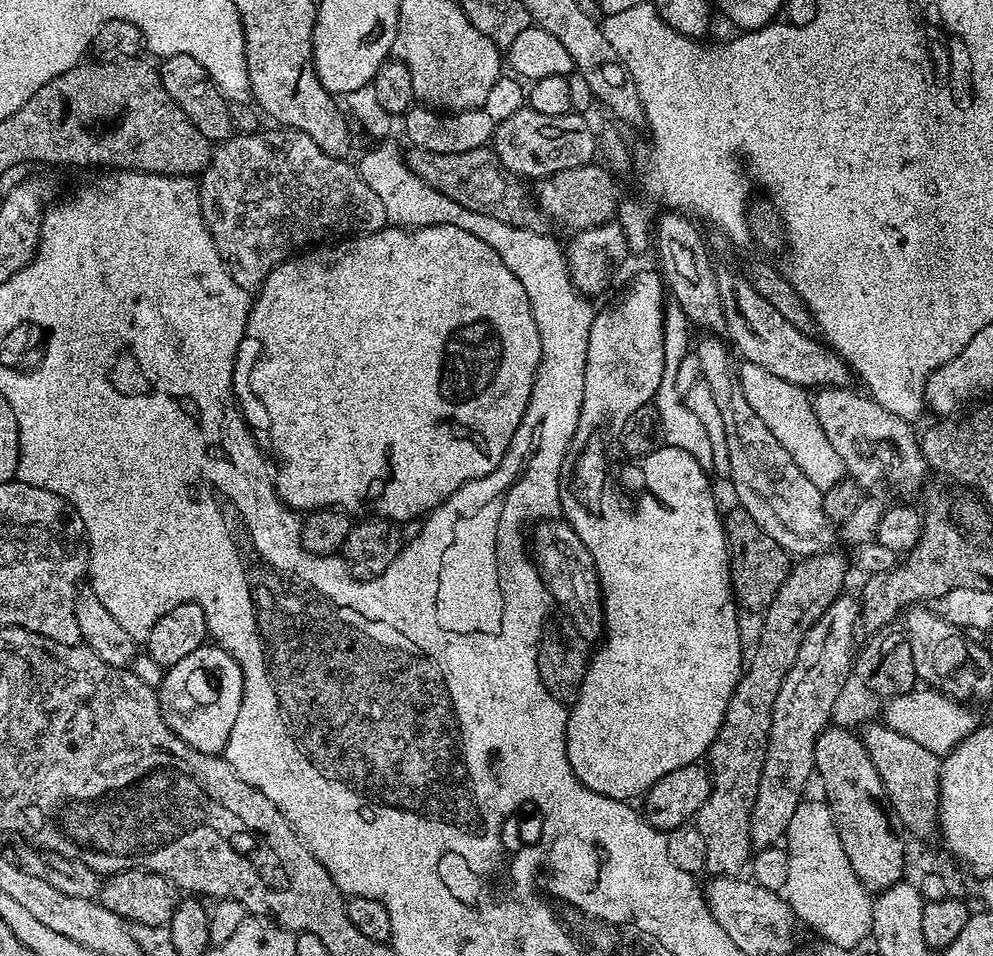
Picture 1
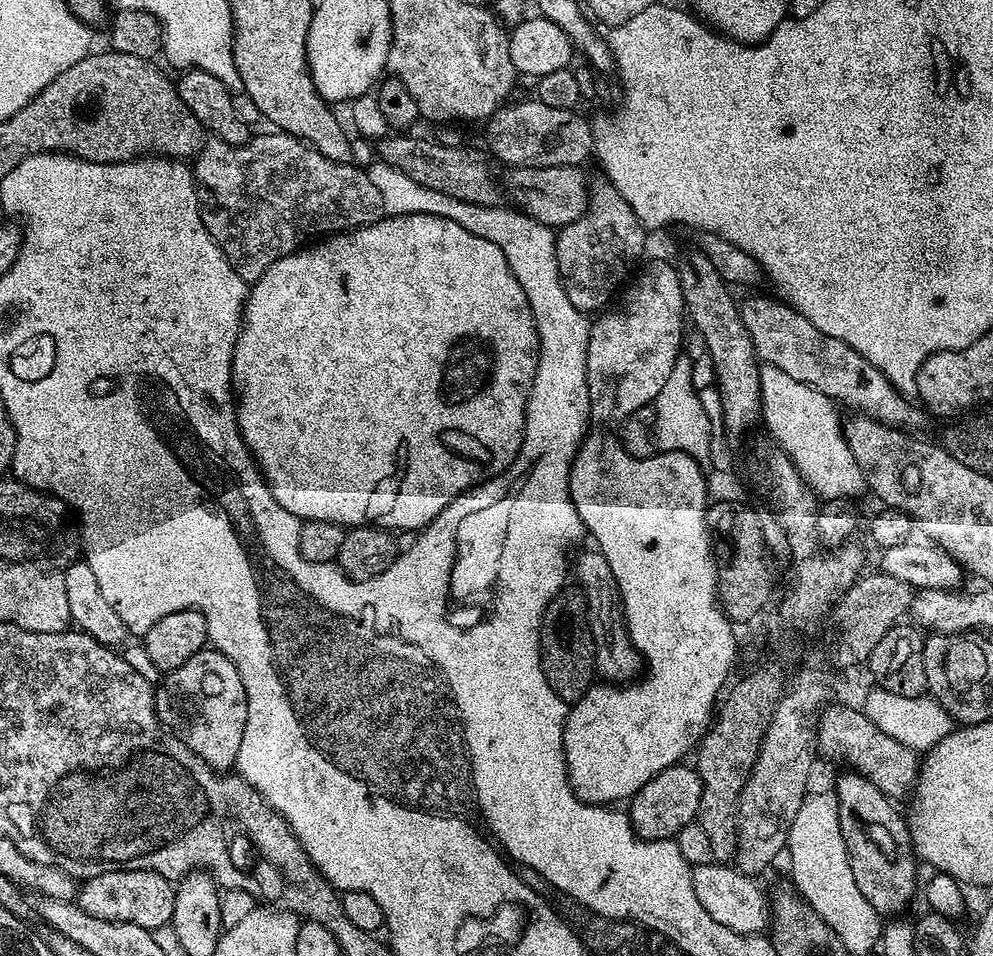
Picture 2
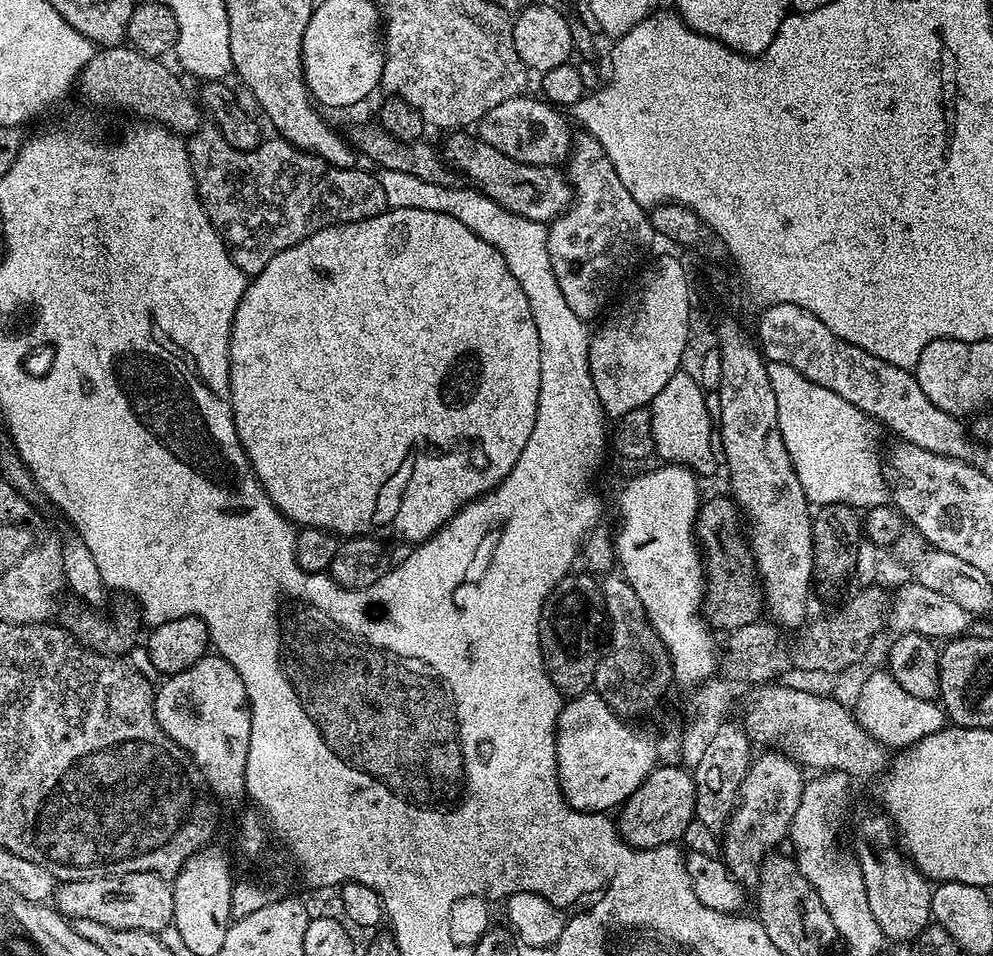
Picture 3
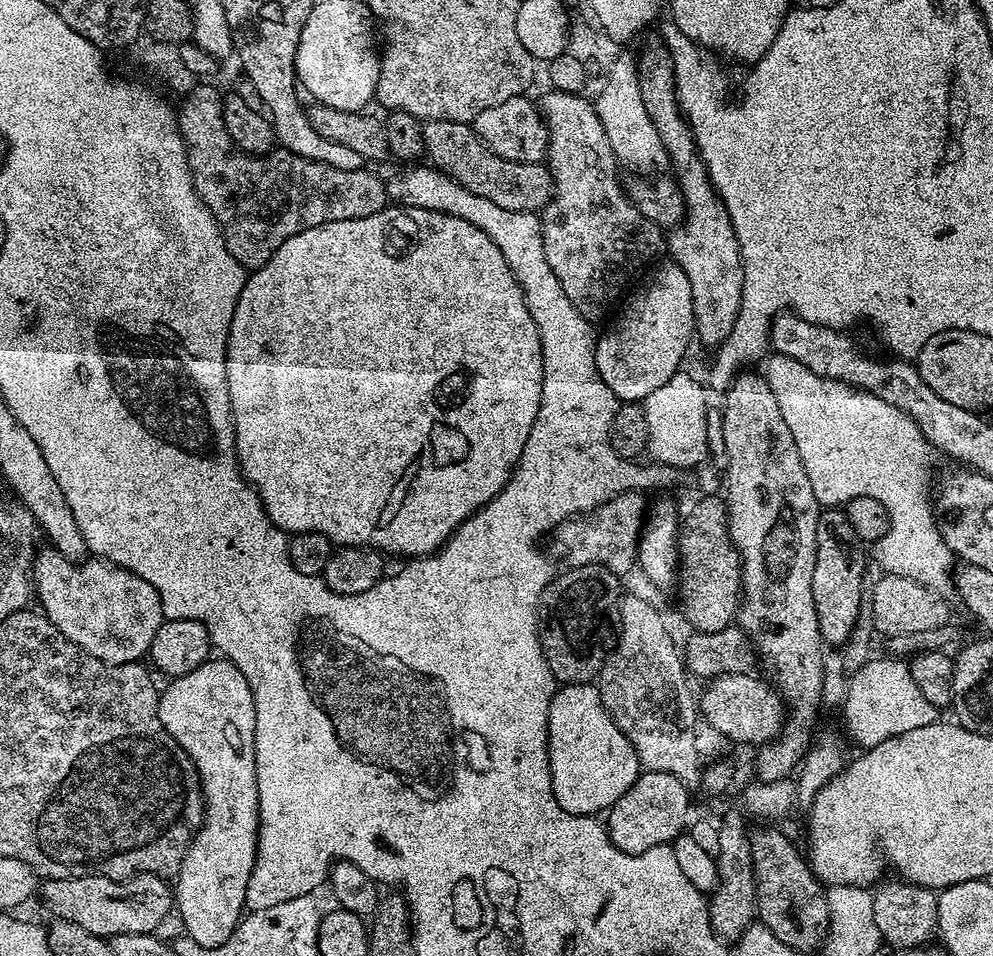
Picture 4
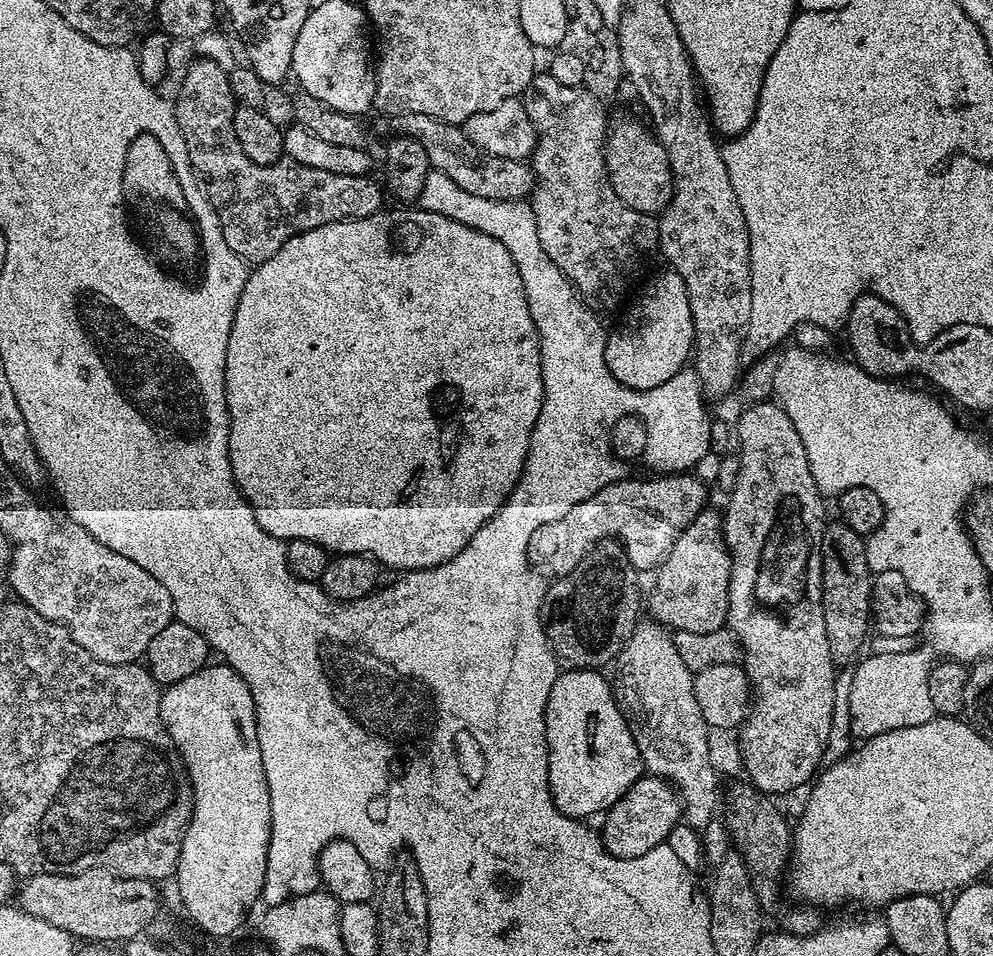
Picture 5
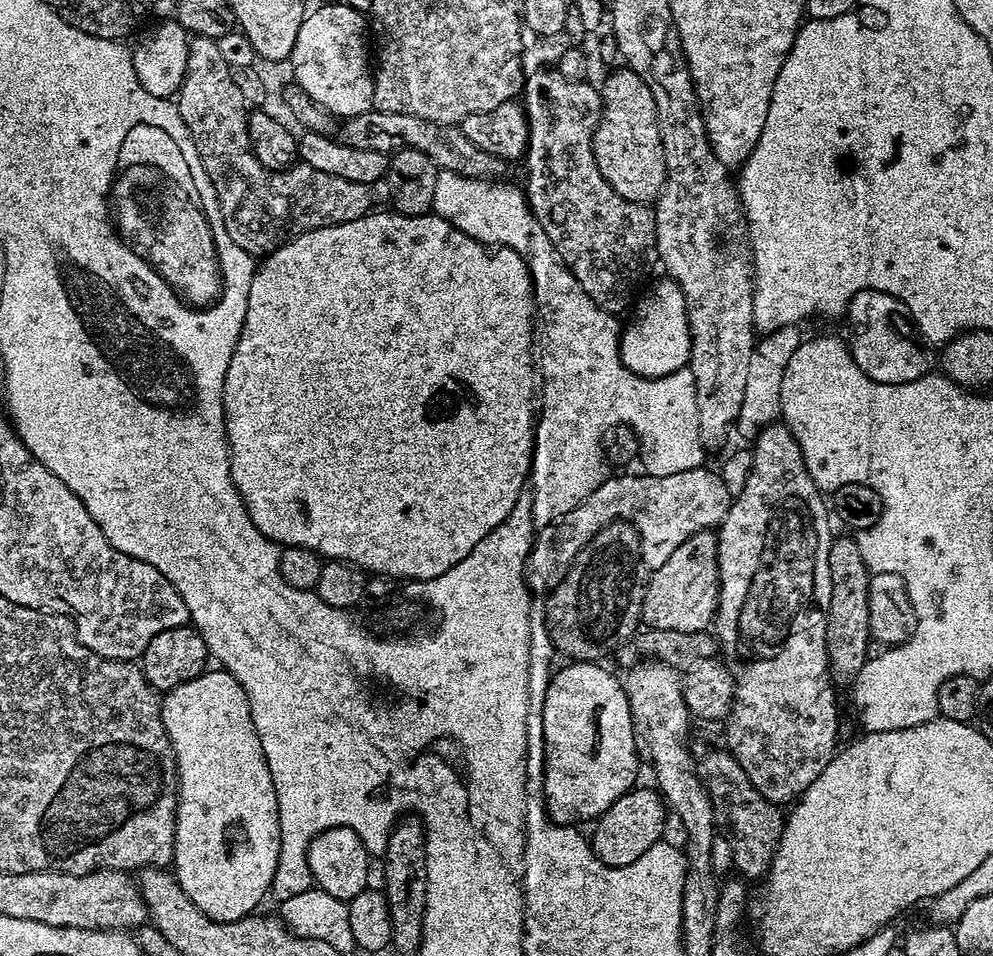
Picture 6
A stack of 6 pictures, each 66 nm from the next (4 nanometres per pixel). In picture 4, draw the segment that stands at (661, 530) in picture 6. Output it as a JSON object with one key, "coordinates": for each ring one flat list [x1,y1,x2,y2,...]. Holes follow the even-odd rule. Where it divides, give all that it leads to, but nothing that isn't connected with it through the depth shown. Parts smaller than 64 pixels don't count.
{"coordinates":[[639,491,622,492,613,500,599,504,591,514,565,520,554,532,556,552,565,560,565,565,581,568,587,564,601,564,617,574,635,569,638,564,638,541,646,523,643,498]]}

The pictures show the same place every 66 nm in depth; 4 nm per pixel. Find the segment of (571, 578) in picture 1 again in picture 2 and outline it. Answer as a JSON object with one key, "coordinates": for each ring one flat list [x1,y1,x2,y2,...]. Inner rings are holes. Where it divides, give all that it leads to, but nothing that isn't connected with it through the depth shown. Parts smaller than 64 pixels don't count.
{"coordinates":[[599,550,591,551,582,553,574,560,574,574,576,570,579,591,588,604,588,623,592,630,592,640,596,643,597,673,605,681,620,686,625,682,635,681,641,675,642,657,640,651,632,645,632,637,622,619,620,593,616,590,614,574,604,555]]}

